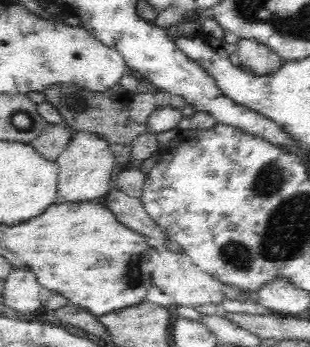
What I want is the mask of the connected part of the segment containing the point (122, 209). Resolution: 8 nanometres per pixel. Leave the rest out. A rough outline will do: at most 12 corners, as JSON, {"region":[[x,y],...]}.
{"region":[[113,184],[103,202],[120,224],[145,233],[150,246],[165,232],[140,199]]}

